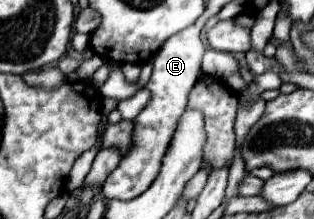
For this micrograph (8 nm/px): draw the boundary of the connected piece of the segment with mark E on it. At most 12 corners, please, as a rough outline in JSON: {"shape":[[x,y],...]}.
{"shape":[[199,17],[153,59],[151,99],[103,183],[135,199],[153,183],[197,83]]}

